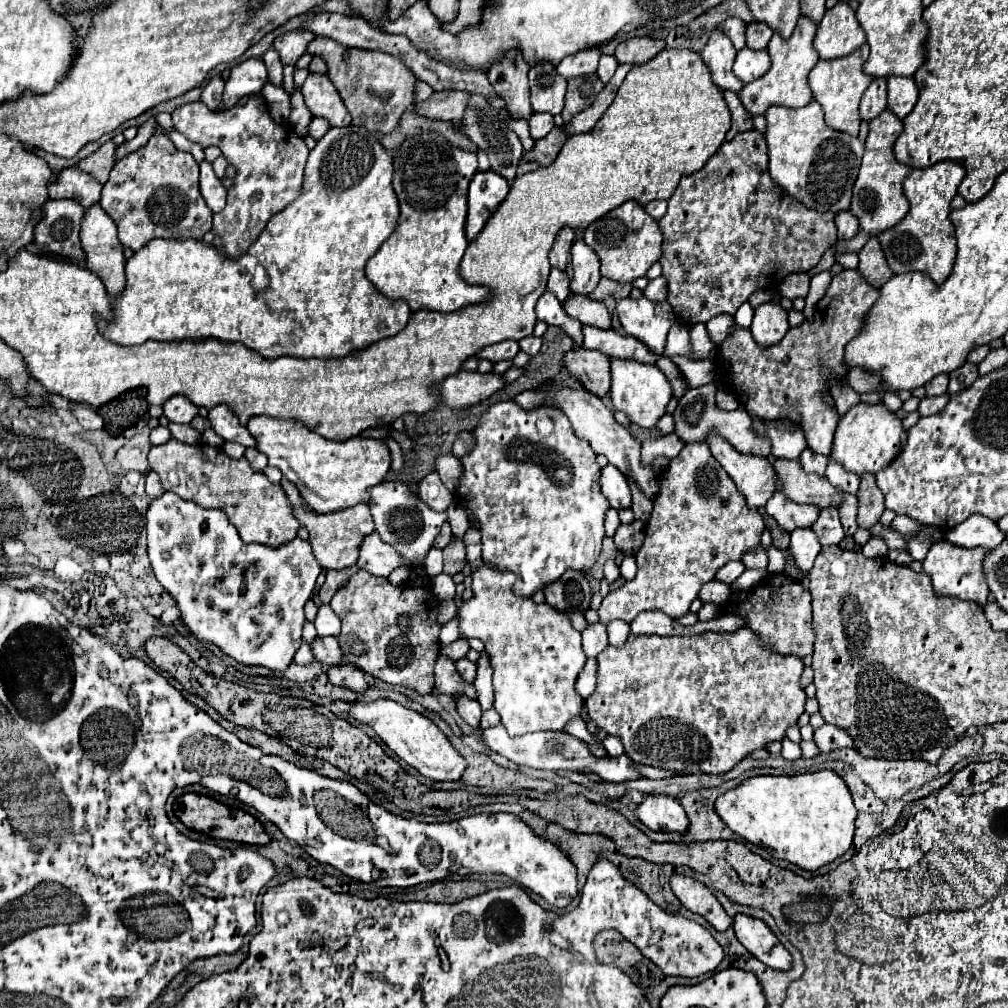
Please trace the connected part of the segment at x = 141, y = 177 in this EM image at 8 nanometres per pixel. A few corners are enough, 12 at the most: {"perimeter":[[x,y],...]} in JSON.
{"perimeter":[[155,134],[99,200],[119,242],[203,240],[211,210],[189,152]]}

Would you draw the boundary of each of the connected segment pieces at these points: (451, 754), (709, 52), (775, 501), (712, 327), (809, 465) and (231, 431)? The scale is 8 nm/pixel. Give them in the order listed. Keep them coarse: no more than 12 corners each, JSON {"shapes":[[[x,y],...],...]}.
{"shapes":[[[389,698],[349,702],[409,766],[459,780],[467,762],[443,730]],[[721,28],[711,30],[701,50],[713,82],[737,92],[731,70],[737,50]],[[781,492],[765,510],[787,532],[809,528],[819,516],[813,504],[795,504]],[[729,314],[711,318],[707,326],[709,336],[721,344],[731,330],[735,318]],[[803,450],[799,462],[805,472],[825,476],[829,456]],[[227,406],[209,410],[211,428],[227,442],[255,446],[255,438]]]}

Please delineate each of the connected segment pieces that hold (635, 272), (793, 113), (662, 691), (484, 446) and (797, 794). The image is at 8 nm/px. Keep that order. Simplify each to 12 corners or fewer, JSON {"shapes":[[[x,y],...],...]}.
{"shapes":[[[629,200],[585,230],[601,276],[633,282],[661,258],[661,230]],[[817,100],[769,106],[771,180],[807,208],[849,210],[861,140]],[[753,630],[635,636],[587,716],[625,754],[725,774],[783,740],[803,662]],[[499,402],[455,498],[531,596],[591,568],[609,502],[557,408]],[[833,770],[755,776],[715,800],[773,858],[817,870],[851,848]]]}

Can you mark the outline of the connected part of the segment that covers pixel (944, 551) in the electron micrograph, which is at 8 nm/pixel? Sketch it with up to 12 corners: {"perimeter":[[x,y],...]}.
{"perimeter":[[939,540],[923,560],[937,594],[985,606],[983,548]]}

